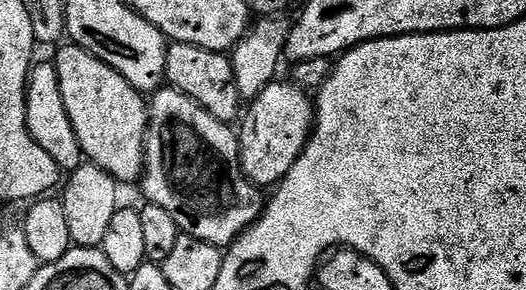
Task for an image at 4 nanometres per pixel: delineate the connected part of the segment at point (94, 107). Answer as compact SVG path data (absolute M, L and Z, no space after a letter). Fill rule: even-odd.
M68 42L55 49L56 73L58 86L62 90L62 102L66 102L66 114L70 114L70 122L74 126L74 134L78 134L78 142L84 151L85 161L96 164L106 174L110 174L121 185L132 184L144 174L144 139L148 133L148 104L145 97L118 70L114 70L106 62L102 62L94 54L90 54L82 46Z

